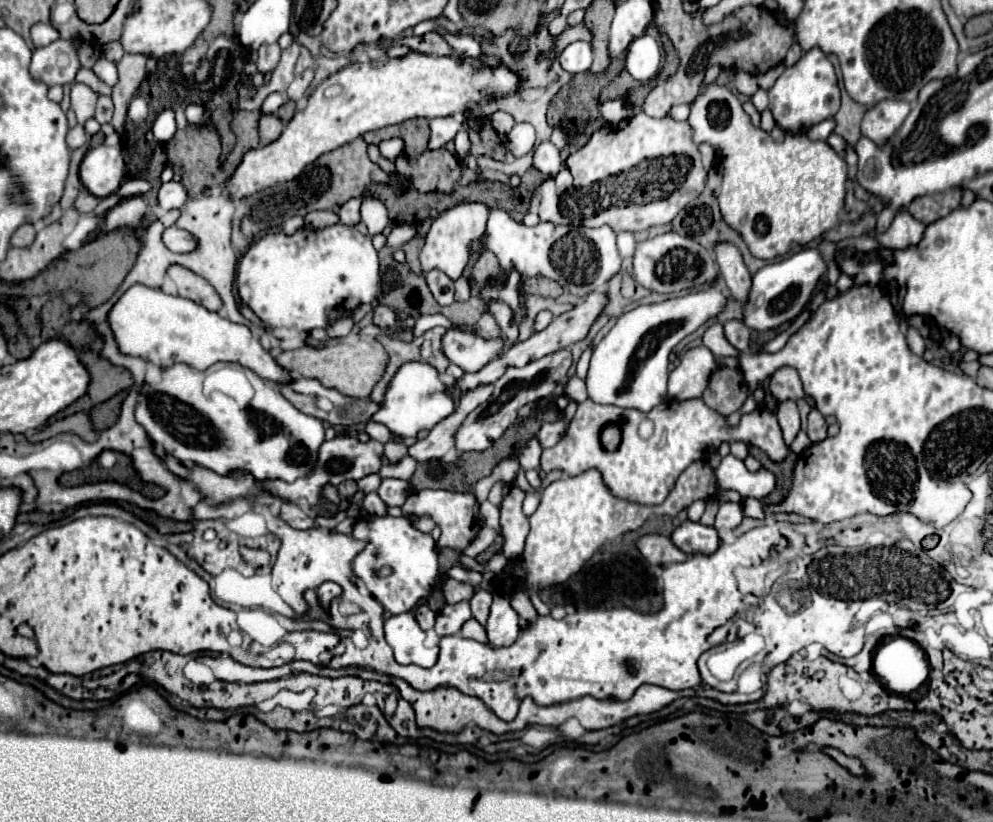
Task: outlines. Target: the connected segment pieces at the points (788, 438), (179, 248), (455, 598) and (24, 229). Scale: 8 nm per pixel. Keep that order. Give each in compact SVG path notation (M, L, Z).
M794 400L780 402L778 410L776 410L776 418L778 418L778 424L782 428L784 442L790 446L794 442L796 434L800 432L800 414L798 414L796 402Z
M170 226L162 232L162 242L172 252L190 252L190 248L194 248L194 238L186 230L176 226Z
M446 578L442 582L442 592L444 592L444 598L446 598L448 604L456 604L456 602L462 602L462 600L470 600L472 594L474 594L474 588L470 584L458 582L454 578Z
M22 224L22 226L12 234L10 244L12 244L14 248L28 248L28 246L34 242L34 238L36 238L34 226L32 226L32 224Z

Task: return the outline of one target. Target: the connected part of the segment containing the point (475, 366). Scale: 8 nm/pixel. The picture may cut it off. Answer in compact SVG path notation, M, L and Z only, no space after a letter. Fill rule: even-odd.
M448 330L442 338L442 350L464 372L478 372L502 352L502 340L484 340L470 332Z

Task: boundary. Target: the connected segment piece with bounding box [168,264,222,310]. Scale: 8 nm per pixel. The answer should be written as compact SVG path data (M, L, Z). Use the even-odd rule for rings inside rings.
M172 264L168 268L168 276L178 286L178 294L182 298L194 300L194 302L202 304L208 310L220 310L222 300L220 300L218 292L202 276L194 274L192 270L188 270L188 268L180 266L180 264Z

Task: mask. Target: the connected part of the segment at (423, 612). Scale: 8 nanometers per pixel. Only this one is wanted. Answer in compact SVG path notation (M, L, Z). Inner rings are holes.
M420 604L420 606L414 610L414 616L416 616L418 624L422 626L422 630L434 628L434 618L436 618L436 614L430 610L428 604Z

